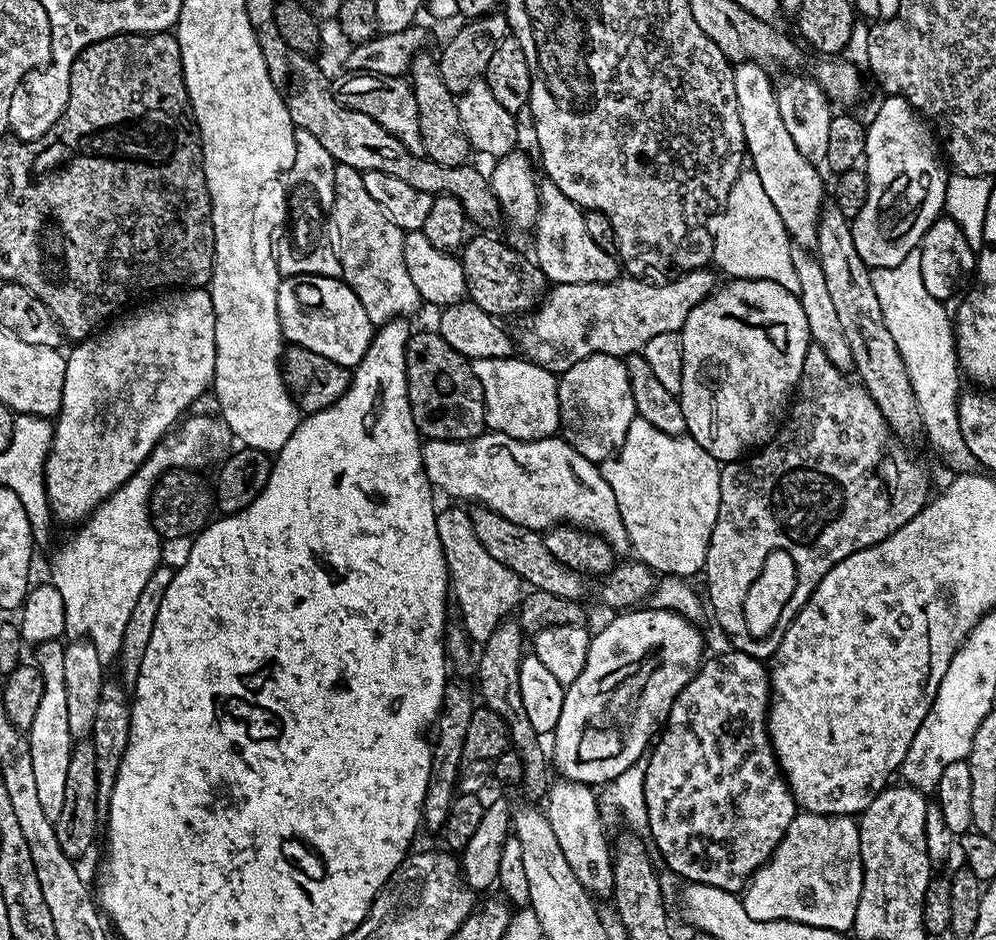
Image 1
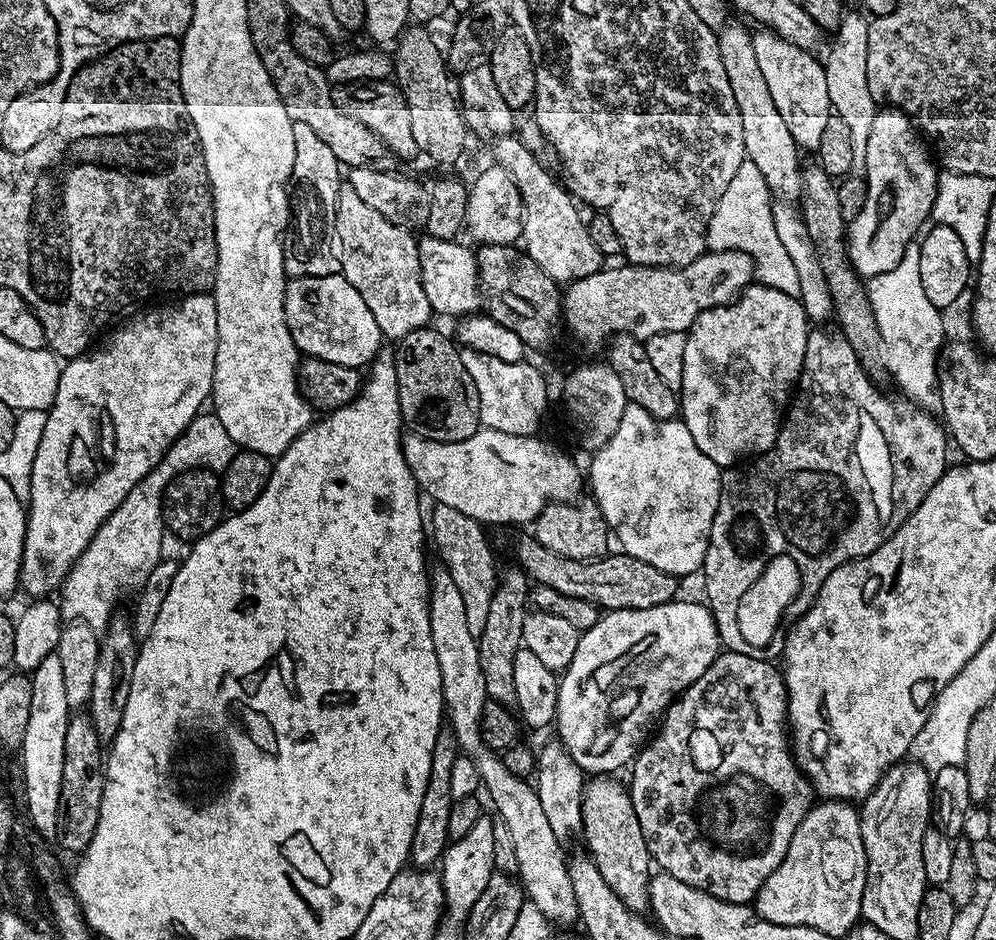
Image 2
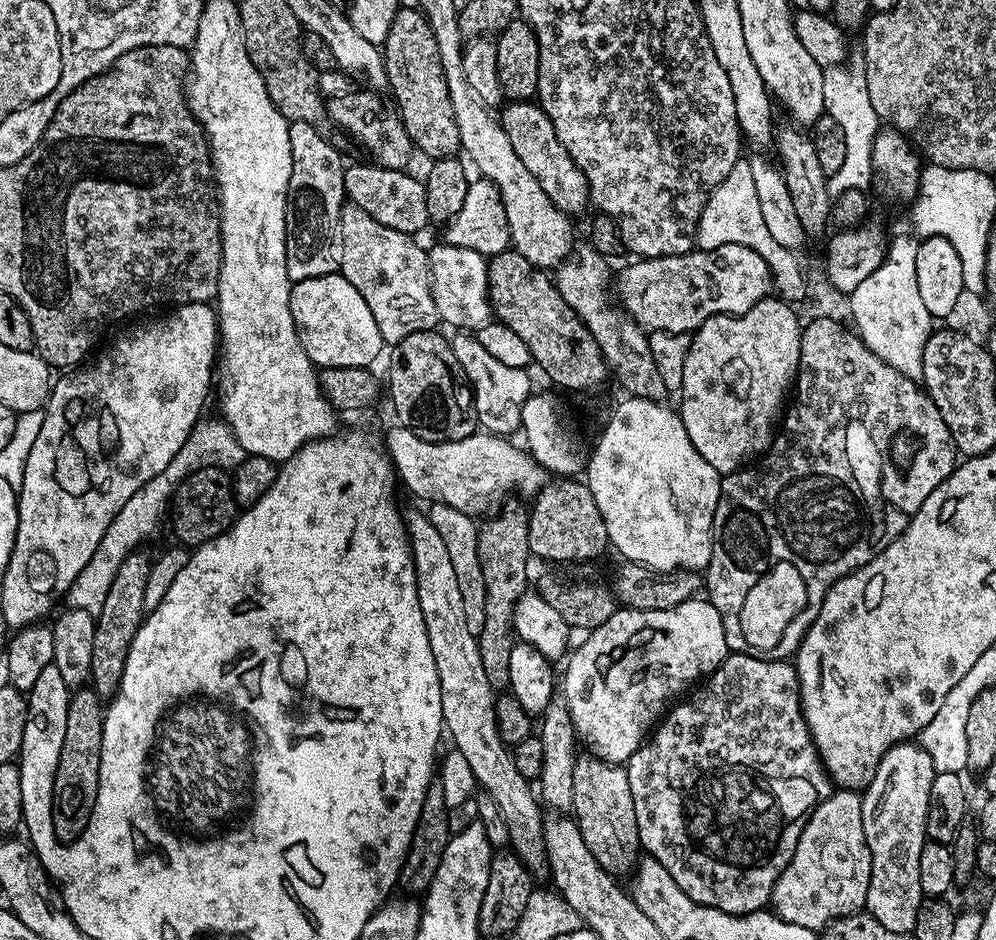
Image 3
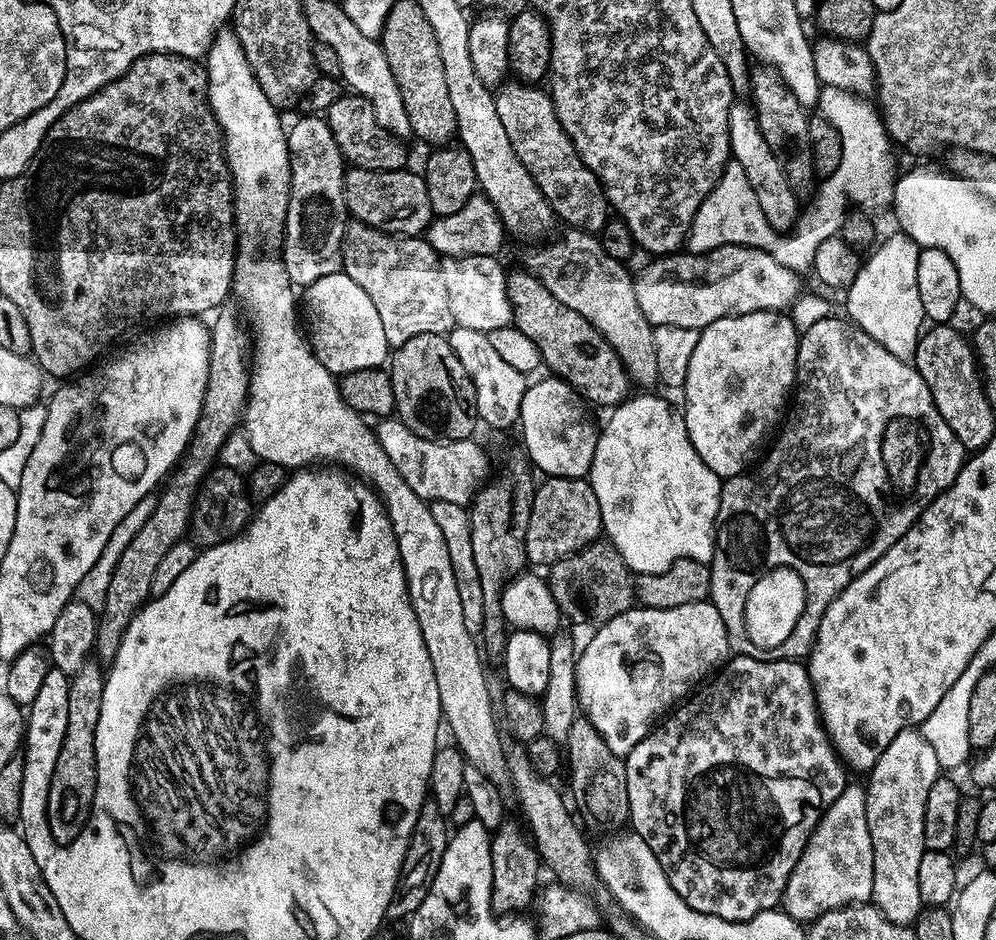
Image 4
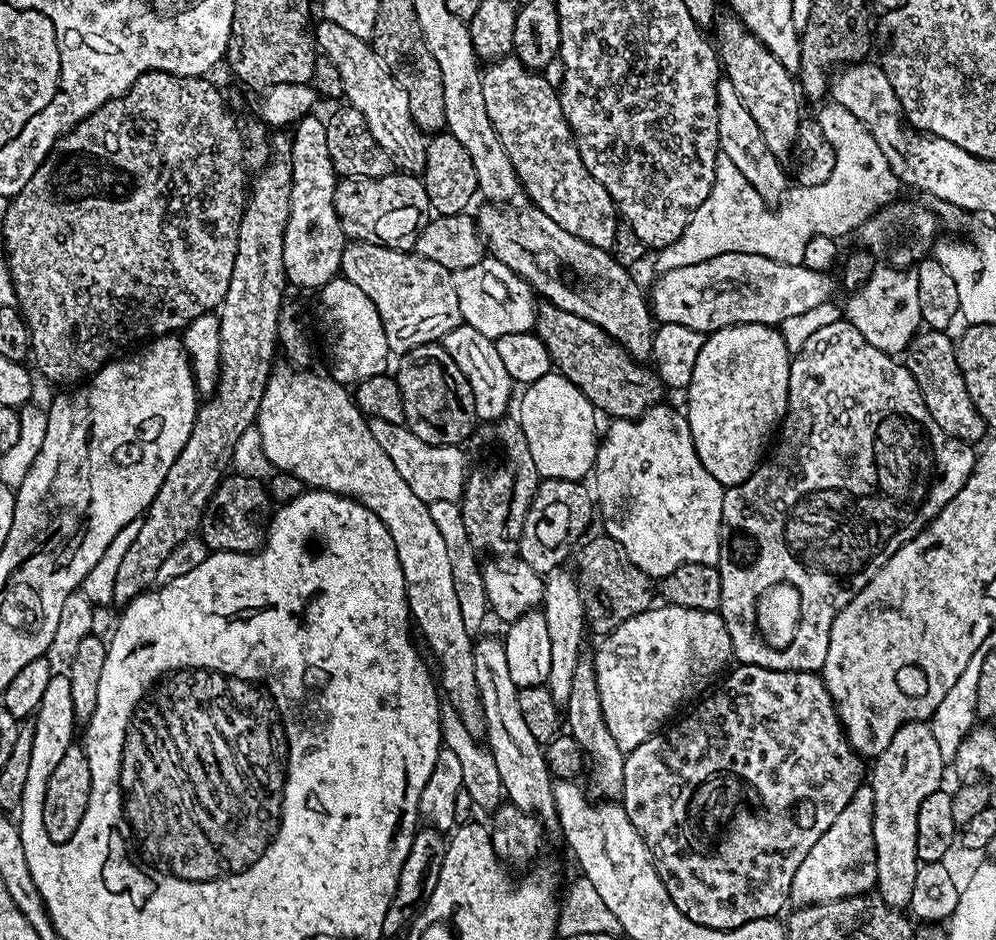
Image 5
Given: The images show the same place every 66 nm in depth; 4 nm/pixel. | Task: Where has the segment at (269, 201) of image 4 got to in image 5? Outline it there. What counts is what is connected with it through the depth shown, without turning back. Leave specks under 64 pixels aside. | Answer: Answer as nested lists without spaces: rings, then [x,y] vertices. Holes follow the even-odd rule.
[[[277,367],[273,371],[272,377],[266,382],[266,394],[262,394],[262,406],[256,415],[254,427],[260,432],[266,458],[270,458],[275,471],[294,474],[294,478],[301,480],[309,489],[337,492],[339,496],[348,496],[378,514],[386,530],[390,530],[390,538],[394,538],[394,550],[398,550],[411,619],[415,627],[416,624],[420,627],[429,650],[436,655],[436,664],[440,667],[438,684],[443,699],[448,699],[445,701],[462,718],[466,730],[470,730],[472,736],[479,737],[484,731],[484,715],[480,709],[478,684],[474,682],[474,636],[462,623],[458,598],[454,594],[454,577],[450,574],[450,554],[446,554],[446,541],[442,539],[438,525],[434,523],[434,518],[430,518],[428,503],[418,498],[410,486],[406,486],[406,478],[398,474],[386,450],[382,450],[374,434],[370,434],[368,417],[360,411],[353,393],[345,385],[339,384],[328,374],[319,376],[316,372],[287,367]]]

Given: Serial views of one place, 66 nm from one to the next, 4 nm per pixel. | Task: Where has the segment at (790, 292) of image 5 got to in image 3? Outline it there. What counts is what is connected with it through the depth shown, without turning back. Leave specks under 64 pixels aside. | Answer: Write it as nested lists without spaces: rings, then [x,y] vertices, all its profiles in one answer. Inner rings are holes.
[[[723,244],[714,250],[693,250],[681,256],[636,258],[631,262],[633,264],[628,264],[621,272],[615,273],[614,292],[619,299],[620,296],[624,299],[623,311],[649,333],[691,334],[712,316],[741,316],[758,302],[769,299],[774,288],[772,272],[766,266],[762,254],[750,250],[744,244]]]

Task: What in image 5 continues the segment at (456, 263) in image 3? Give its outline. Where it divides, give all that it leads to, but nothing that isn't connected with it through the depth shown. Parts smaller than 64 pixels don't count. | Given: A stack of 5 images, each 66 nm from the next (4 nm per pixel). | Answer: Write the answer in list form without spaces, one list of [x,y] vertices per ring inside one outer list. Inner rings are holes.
[[[491,258],[479,260],[474,266],[466,266],[452,277],[458,292],[458,310],[463,323],[474,326],[478,334],[497,340],[502,334],[522,334],[533,331],[536,324],[537,297],[525,280],[510,266]]]

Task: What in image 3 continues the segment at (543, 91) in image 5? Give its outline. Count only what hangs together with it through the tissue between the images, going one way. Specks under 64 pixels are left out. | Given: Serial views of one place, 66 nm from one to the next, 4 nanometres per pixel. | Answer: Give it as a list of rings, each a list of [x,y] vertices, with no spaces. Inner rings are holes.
[[[527,100],[505,103],[498,119],[510,138],[510,146],[514,146],[514,152],[518,154],[518,158],[522,158],[526,170],[530,170],[530,174],[538,178],[538,184],[542,186],[542,190],[546,190],[558,210],[575,214],[584,207],[589,207],[588,179],[584,177],[582,170],[578,170],[574,158],[570,158],[566,146],[558,142],[558,134],[554,134],[554,126],[539,103]]]

